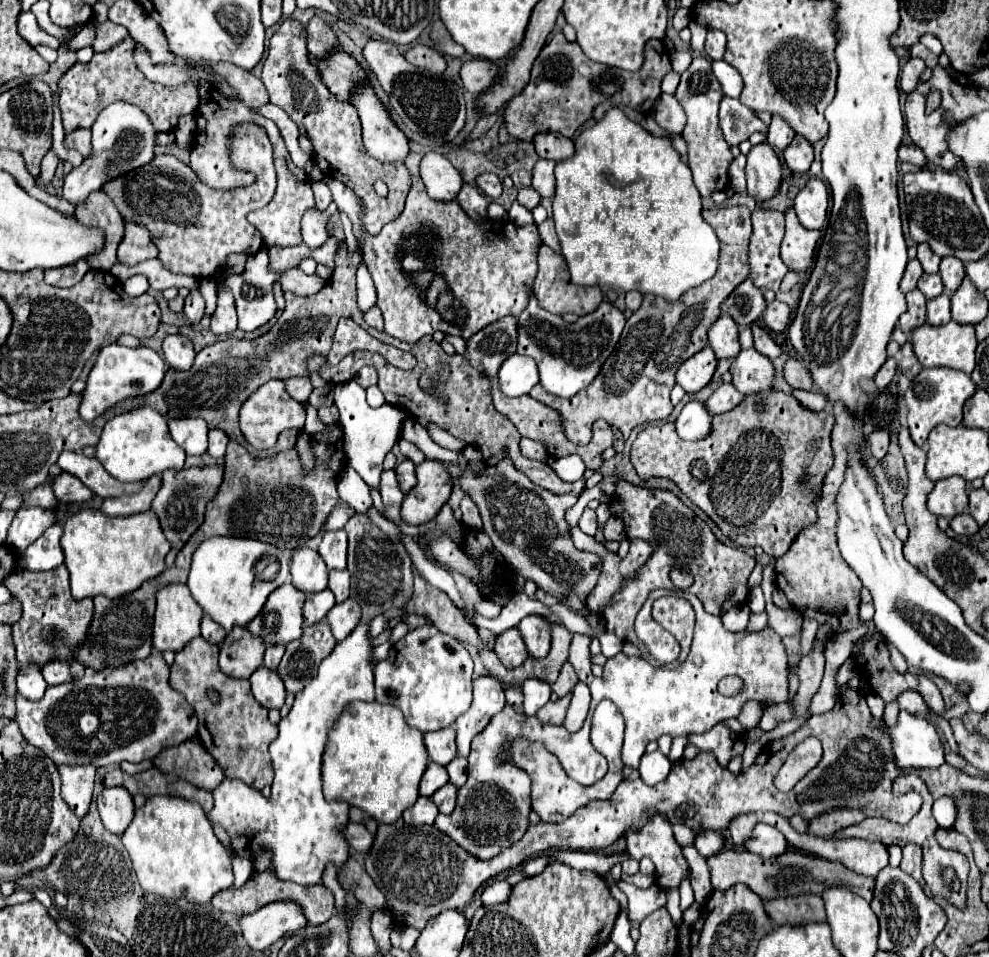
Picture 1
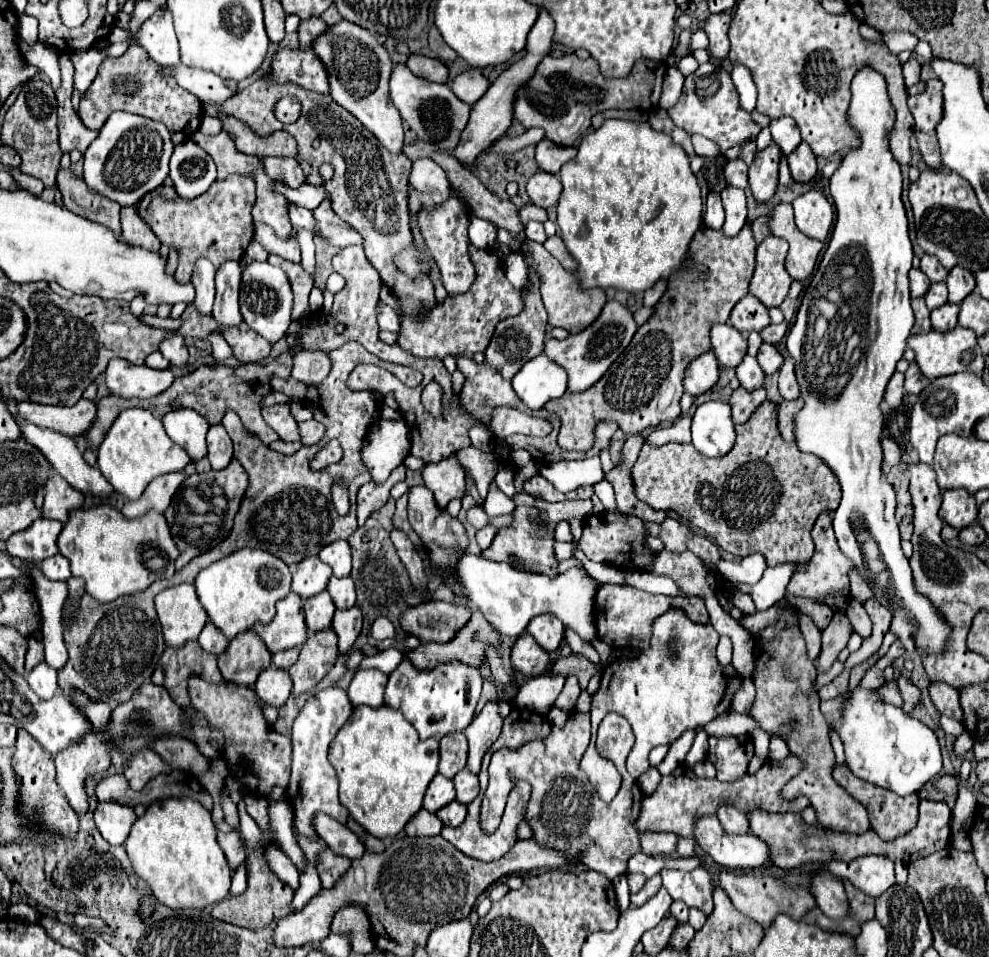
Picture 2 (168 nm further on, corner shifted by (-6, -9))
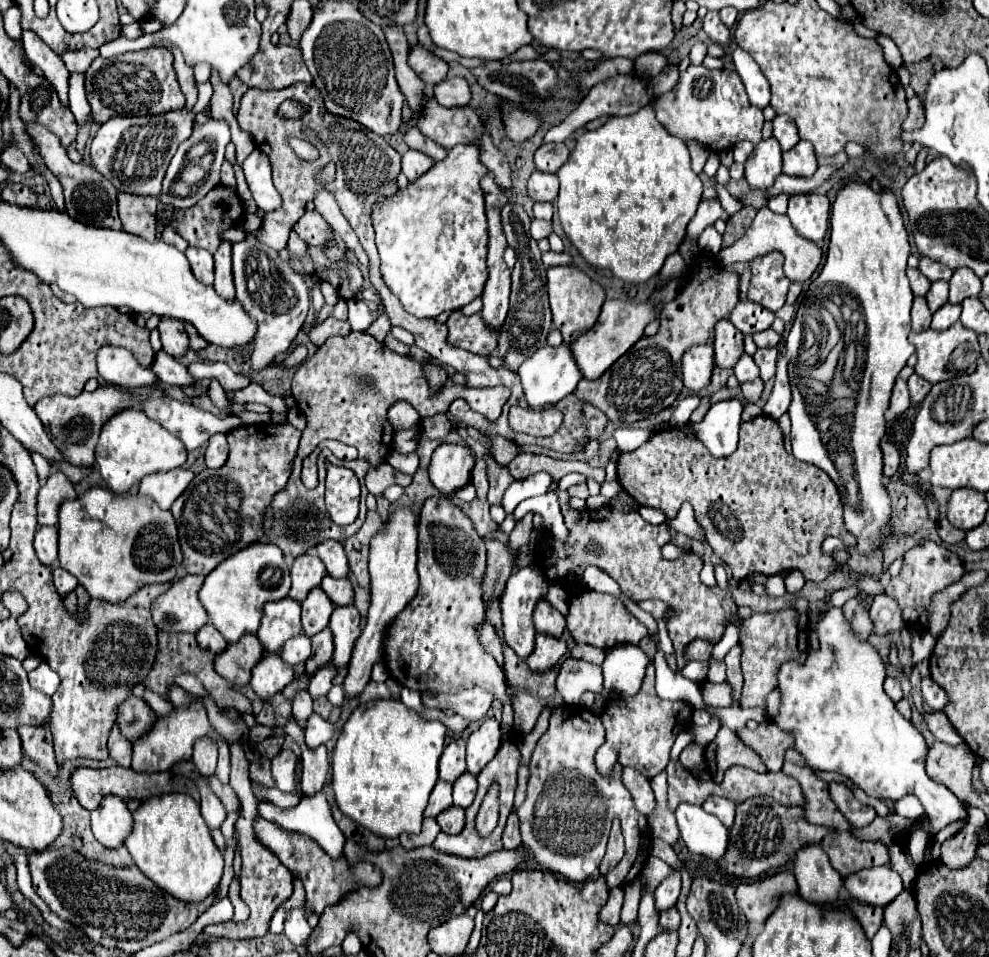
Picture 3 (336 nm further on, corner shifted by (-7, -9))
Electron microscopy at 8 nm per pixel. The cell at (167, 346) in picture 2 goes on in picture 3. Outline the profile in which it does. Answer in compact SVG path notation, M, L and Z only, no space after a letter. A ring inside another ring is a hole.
M160 318L158 322L158 332L162 340L162 350L168 352L174 358L180 358L188 352L188 334L184 330L184 324L174 318Z

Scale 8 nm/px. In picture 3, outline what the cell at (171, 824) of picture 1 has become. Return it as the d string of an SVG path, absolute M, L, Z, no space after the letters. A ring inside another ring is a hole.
M162 794L144 800L134 812L134 828L124 846L142 874L186 902L202 902L222 878L222 852L210 836L210 828L200 814L200 804L188 794Z

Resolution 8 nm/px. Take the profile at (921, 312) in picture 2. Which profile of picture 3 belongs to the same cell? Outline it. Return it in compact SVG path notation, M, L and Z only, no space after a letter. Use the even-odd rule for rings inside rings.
M916 296L914 298L914 304L912 304L912 330L914 332L928 330L930 328L930 322L932 322L932 312L928 310L926 298Z

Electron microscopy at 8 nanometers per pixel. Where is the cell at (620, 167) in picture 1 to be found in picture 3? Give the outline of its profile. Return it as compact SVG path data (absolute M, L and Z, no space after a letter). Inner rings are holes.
M644 106L640 112L636 112L634 116L622 116L622 118L610 118L602 128L594 130L594 132L584 132L578 140L576 140L576 148L572 150L568 162L556 172L558 180L560 180L560 194L558 194L558 216L562 222L562 228L568 236L568 240L576 246L576 250L586 258L586 262L594 268L608 268L612 270L612 274L620 280L632 282L632 284L640 284L640 282L648 282L650 278L654 278L660 268L664 266L666 256L674 254L682 242L682 236L686 236L686 226L692 220L692 216L696 214L696 208L700 204L700 196L702 196L702 182L698 178L698 174L694 174L692 166L690 166L690 154L686 148L684 140L678 140L676 136L670 136L670 132L656 120L654 110L650 106Z

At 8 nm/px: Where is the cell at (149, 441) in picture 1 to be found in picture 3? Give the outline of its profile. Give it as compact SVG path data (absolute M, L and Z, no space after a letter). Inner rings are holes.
M122 410L112 416L100 434L96 446L96 466L108 484L108 488L116 494L126 494L134 484L138 484L144 476L152 472L168 472L172 468L180 468L186 462L184 444L166 432L158 422L150 420L142 410Z

